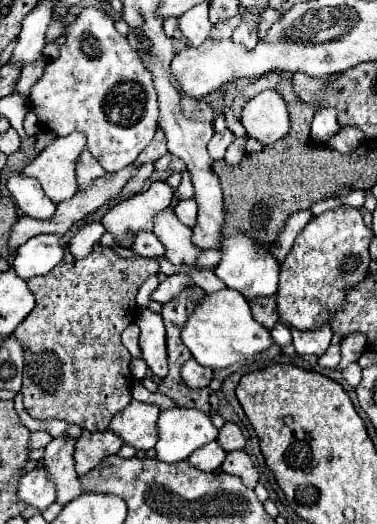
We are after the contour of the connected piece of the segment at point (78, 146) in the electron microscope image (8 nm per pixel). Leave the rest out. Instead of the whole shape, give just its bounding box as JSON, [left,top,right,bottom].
[23,132,87,204]

